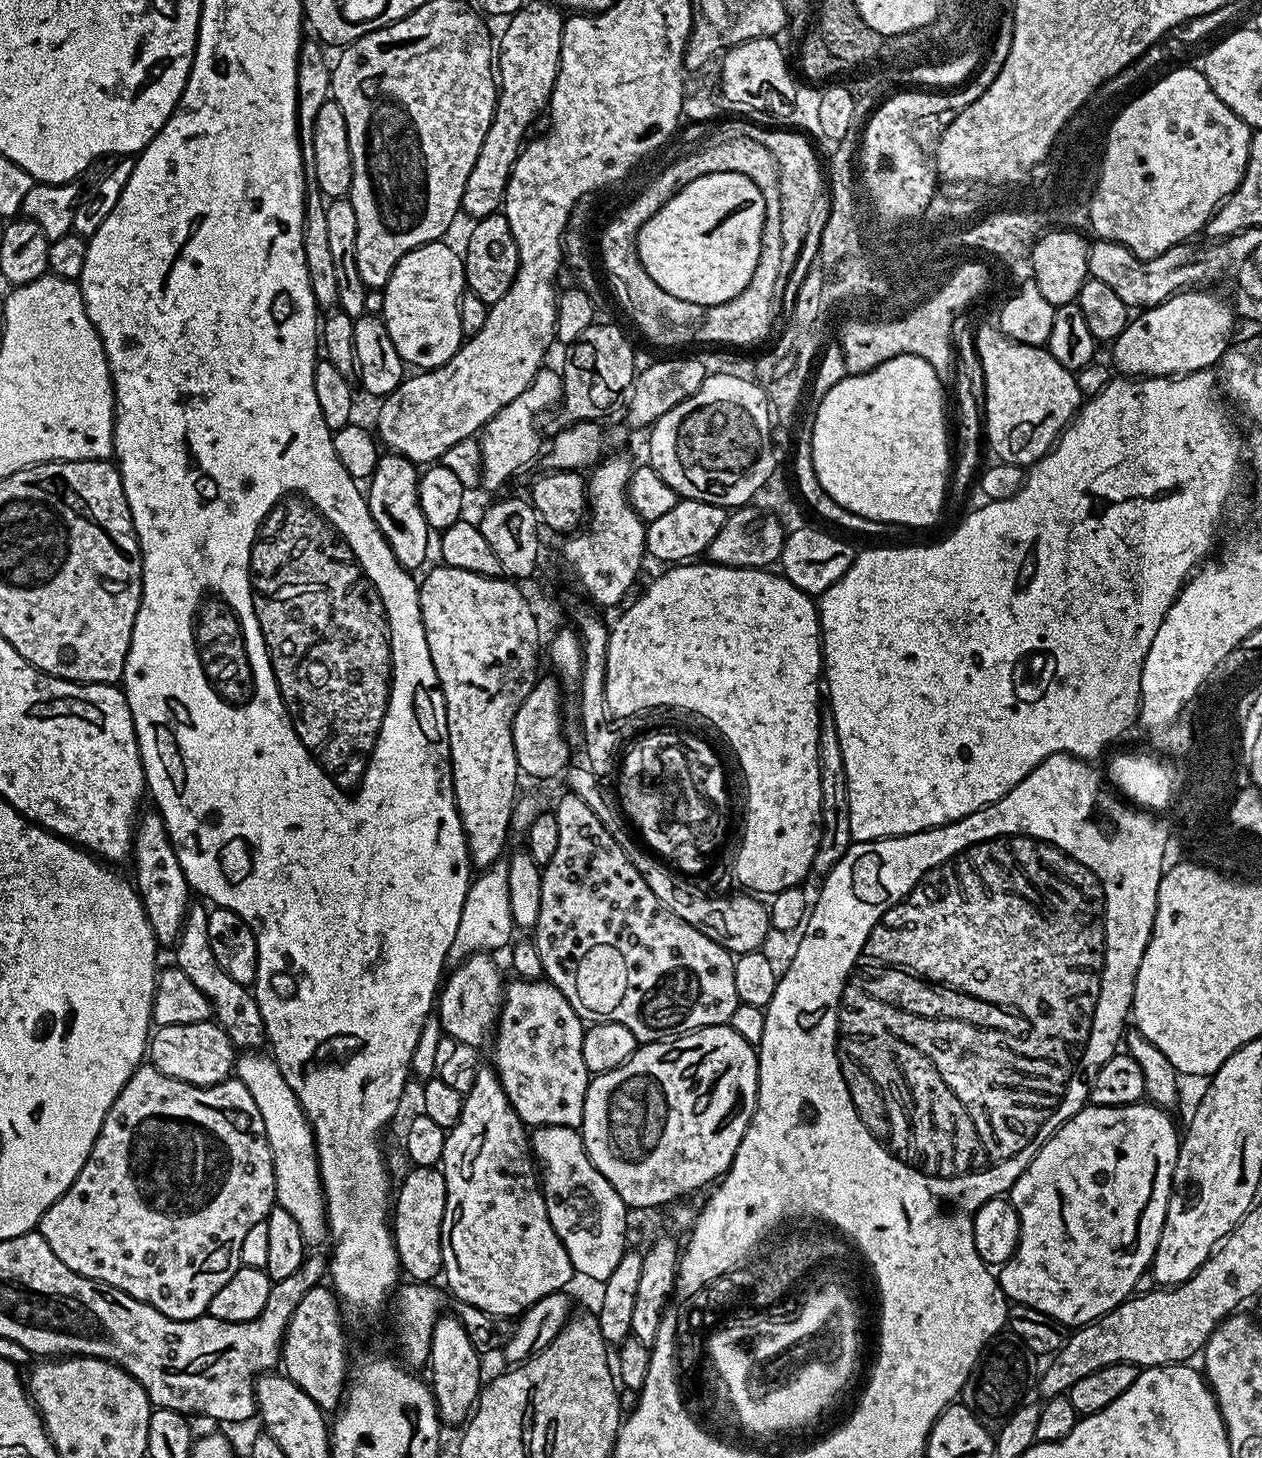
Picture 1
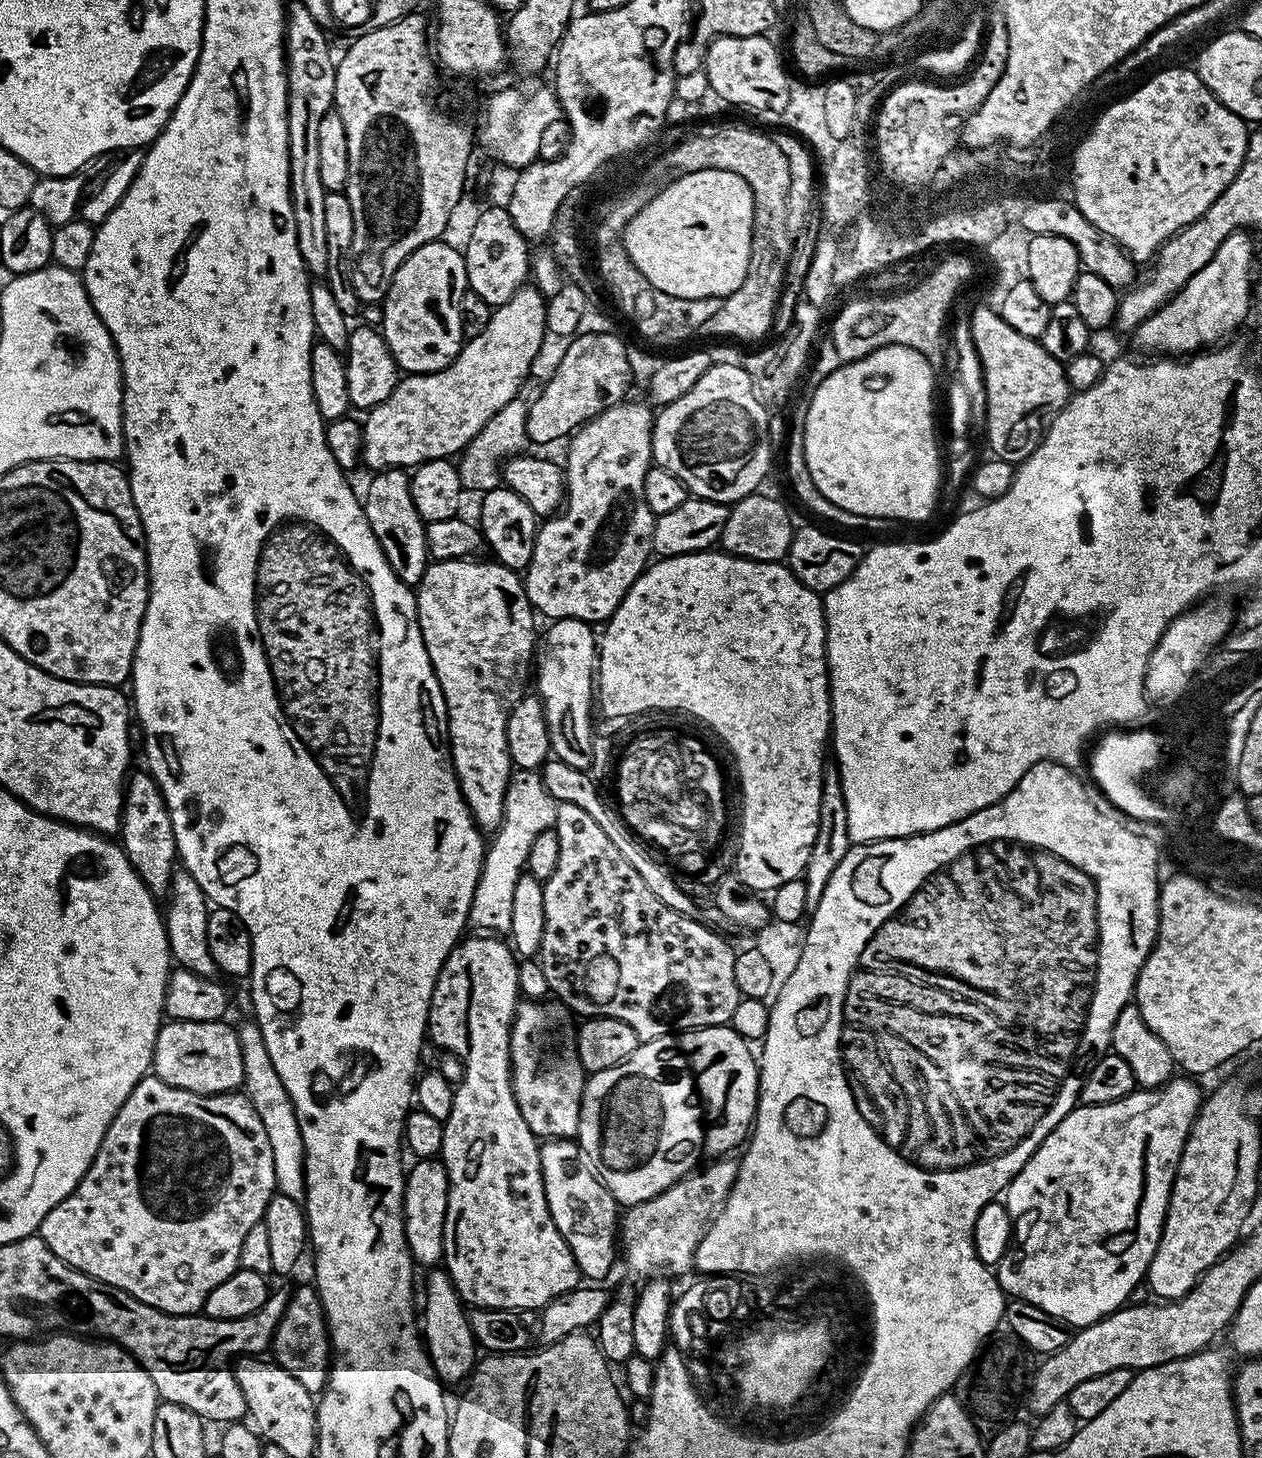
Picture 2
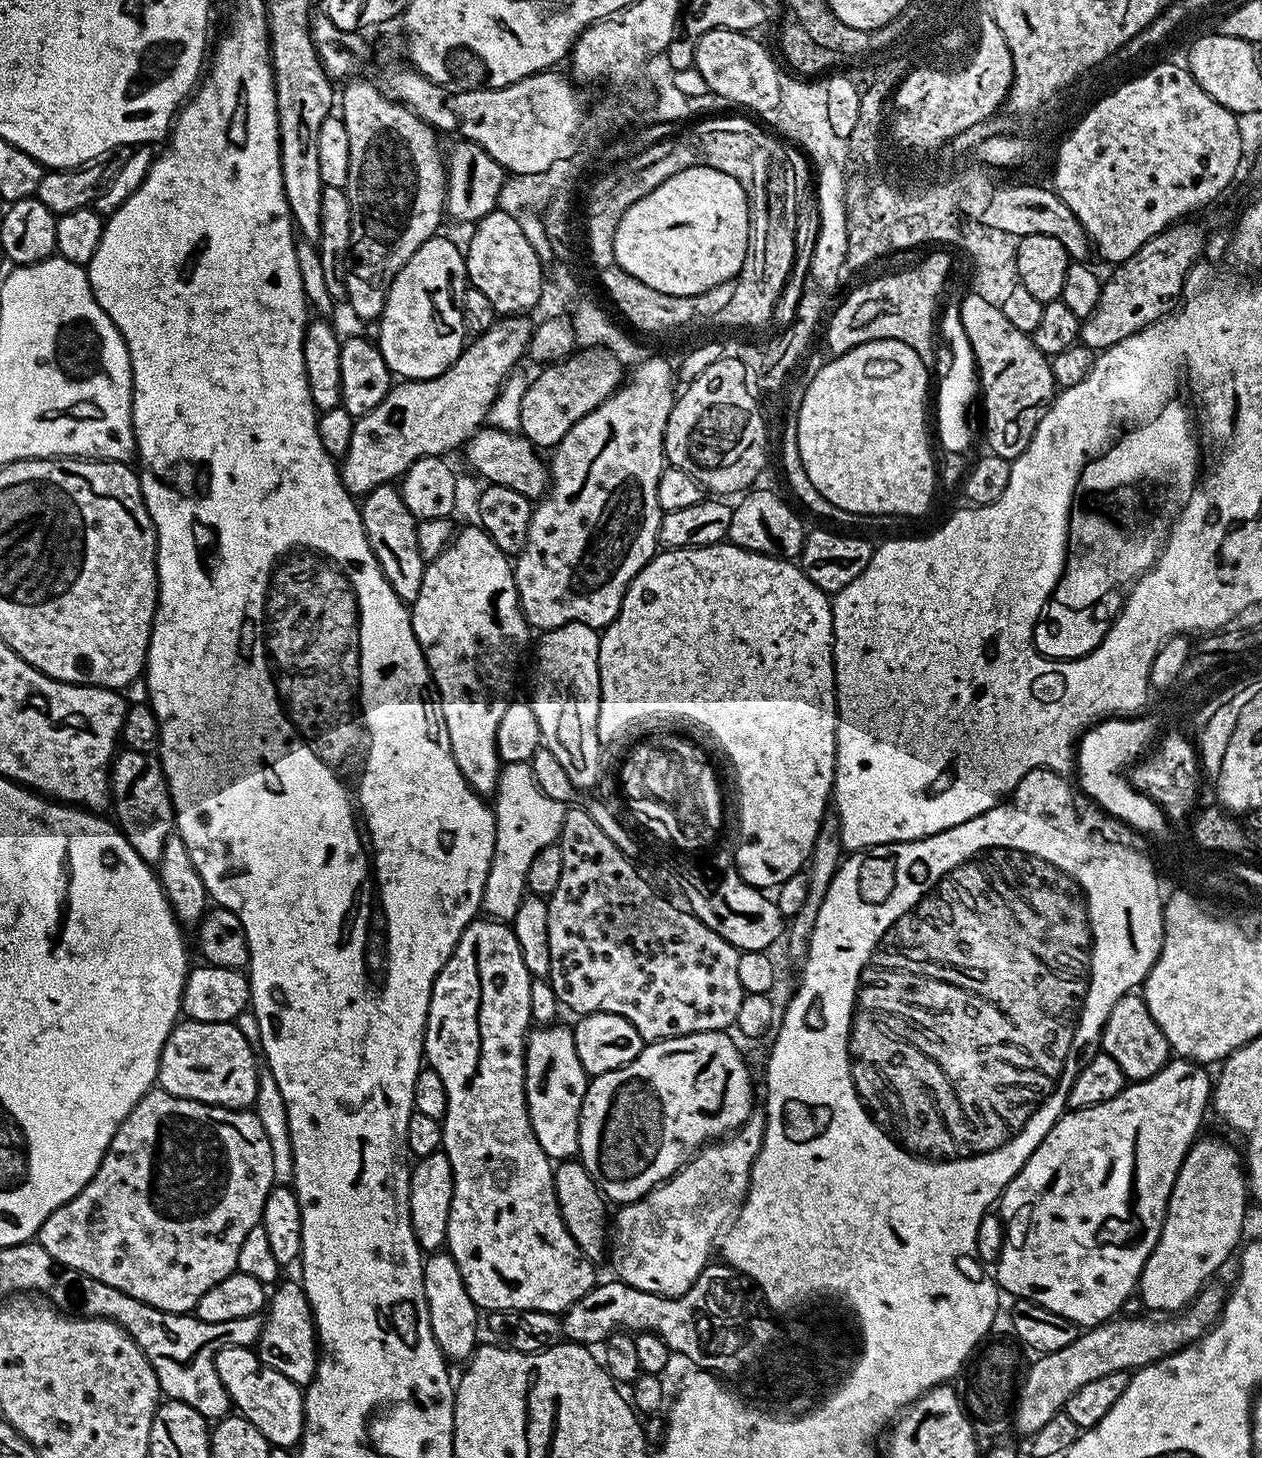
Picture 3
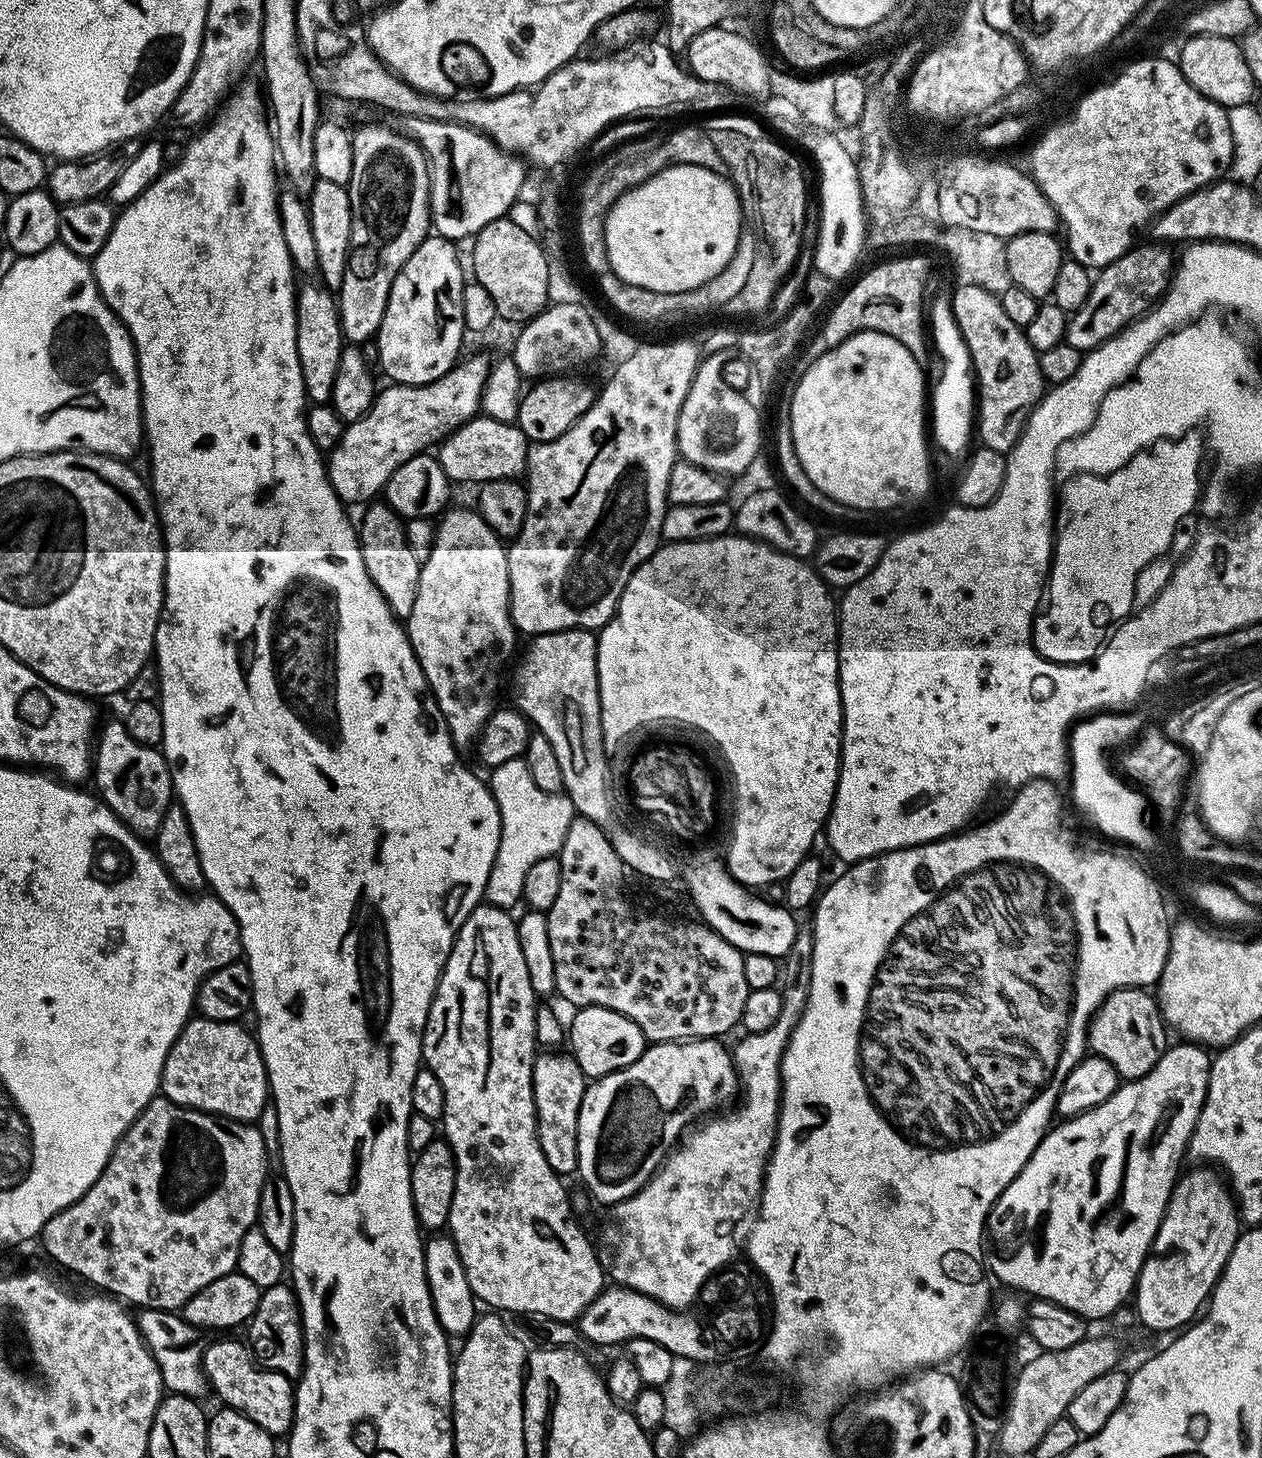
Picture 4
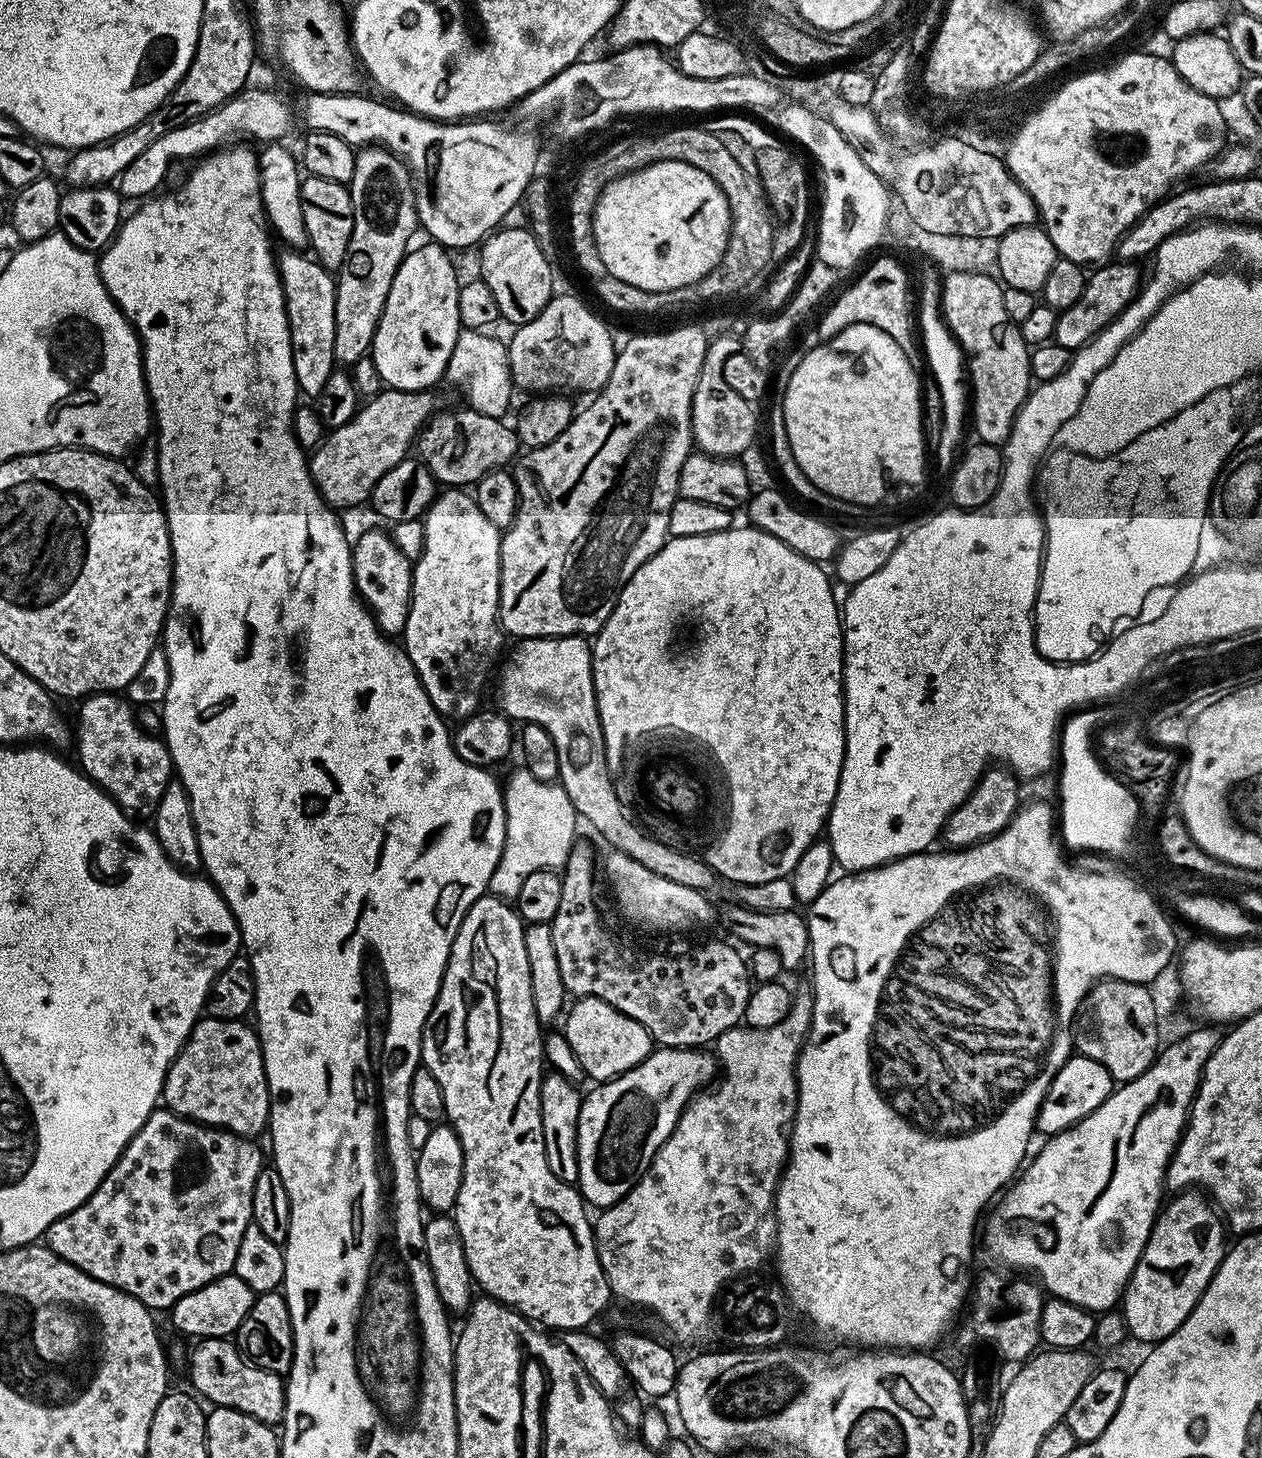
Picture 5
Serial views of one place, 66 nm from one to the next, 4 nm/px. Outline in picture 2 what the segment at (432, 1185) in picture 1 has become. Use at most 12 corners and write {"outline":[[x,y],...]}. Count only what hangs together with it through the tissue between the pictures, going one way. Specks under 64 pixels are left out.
{"outline":[[420,1158],[404,1178],[413,1261],[444,1259],[448,1172]]}

